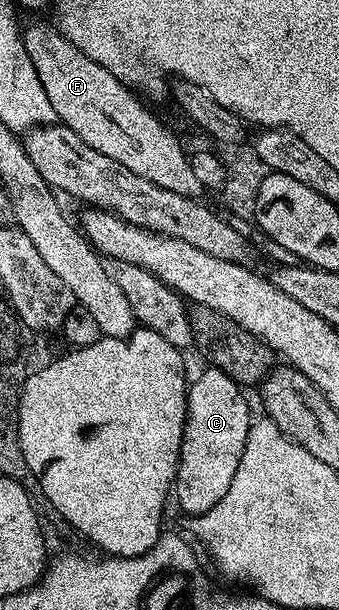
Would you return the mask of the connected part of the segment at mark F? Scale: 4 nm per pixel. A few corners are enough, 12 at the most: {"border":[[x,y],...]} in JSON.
{"border":[[57,26],[21,34],[55,118],[160,189],[187,148]]}

